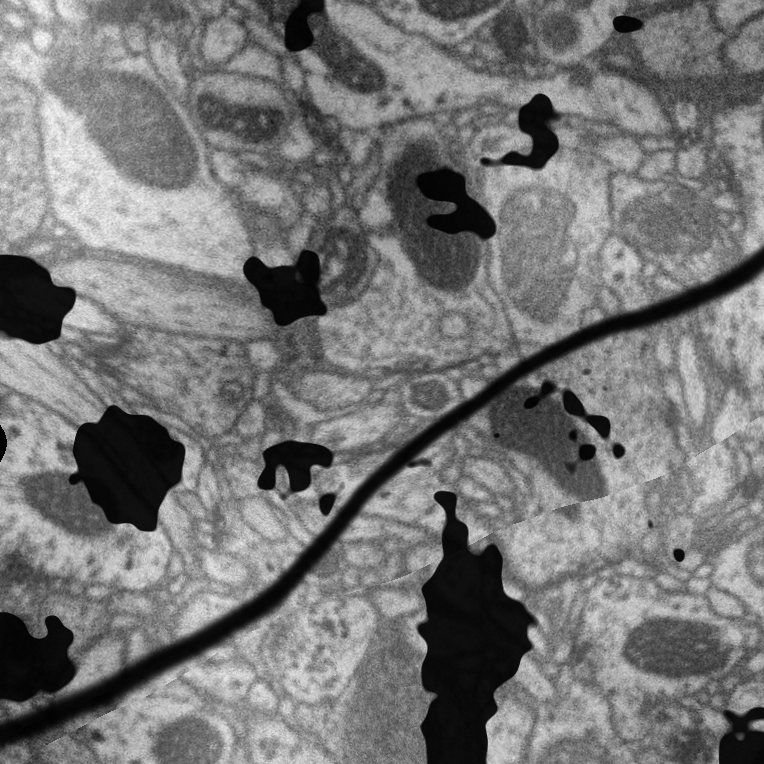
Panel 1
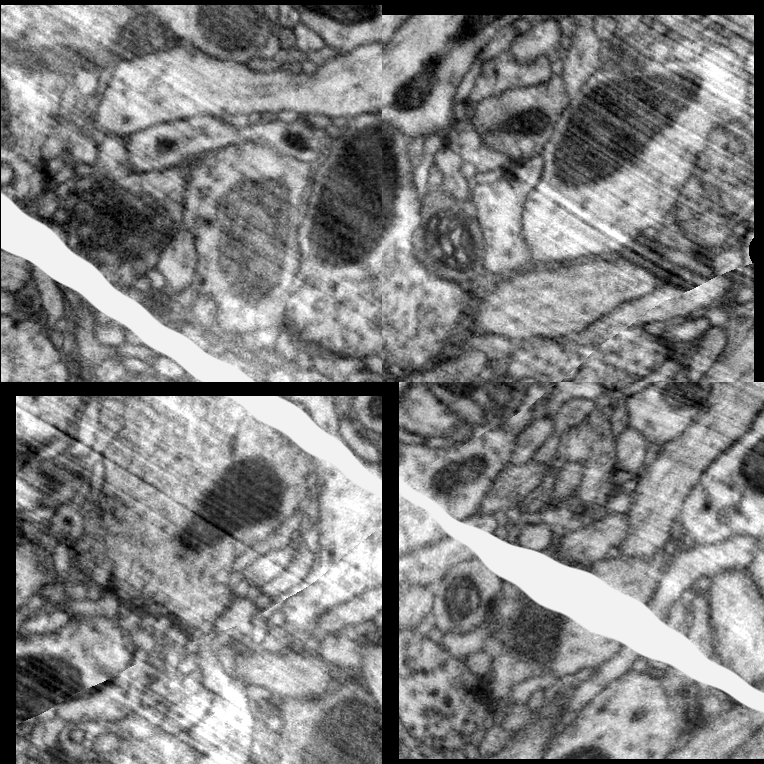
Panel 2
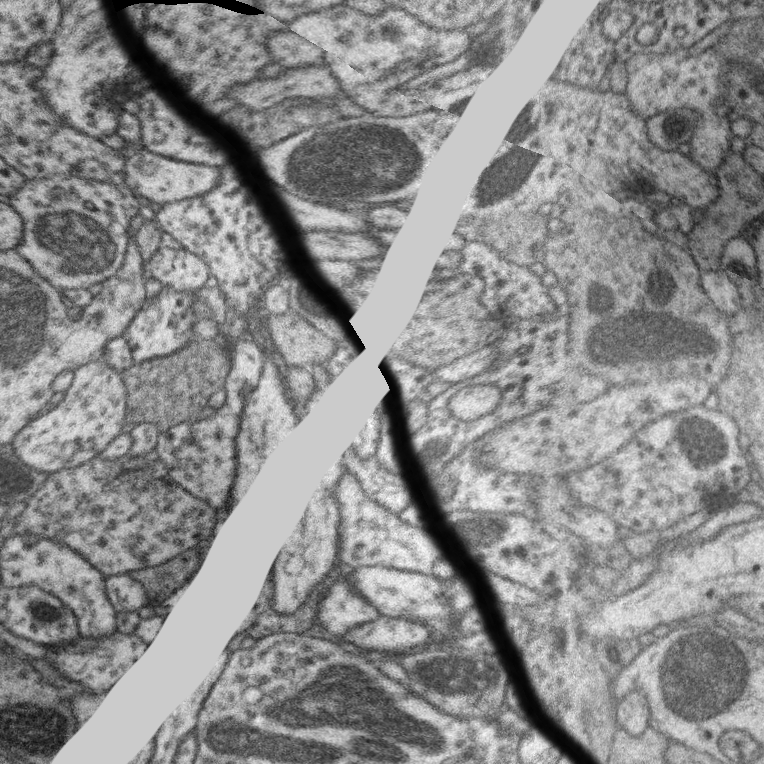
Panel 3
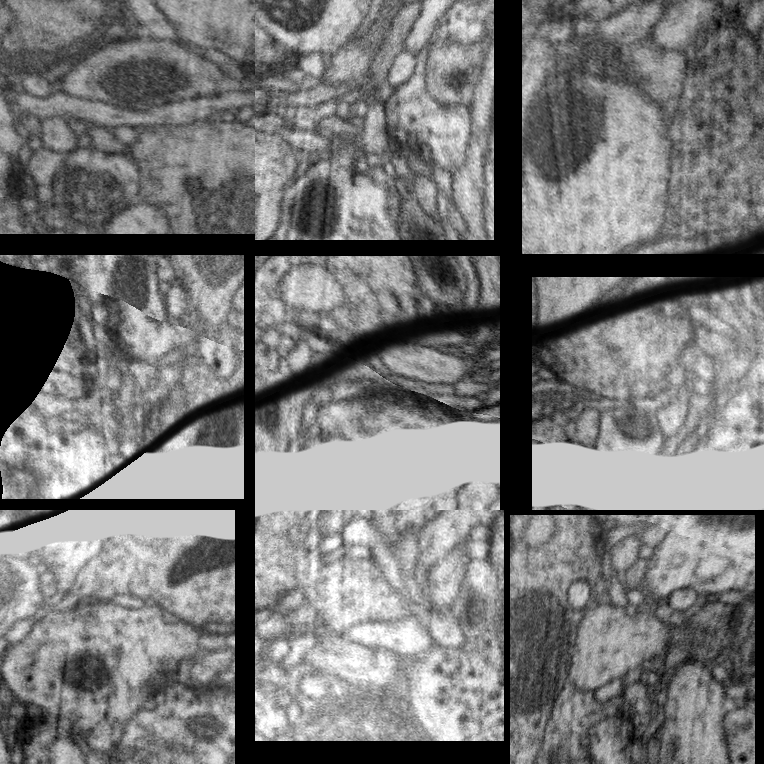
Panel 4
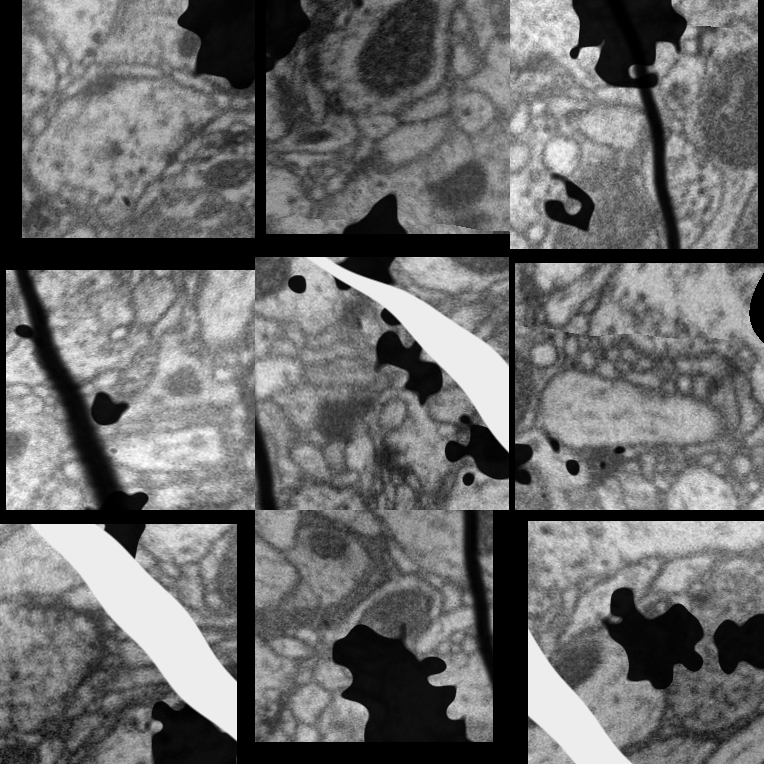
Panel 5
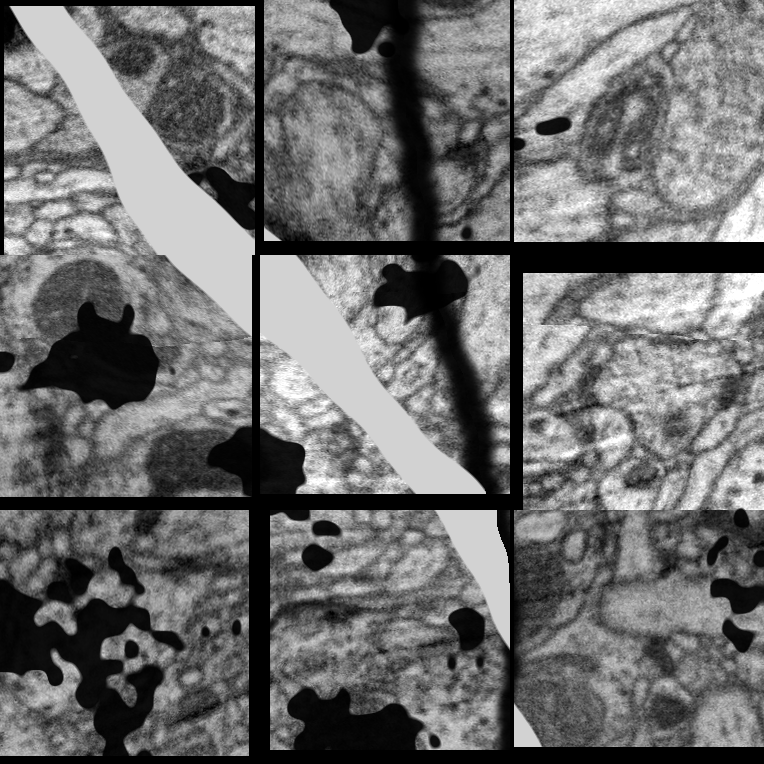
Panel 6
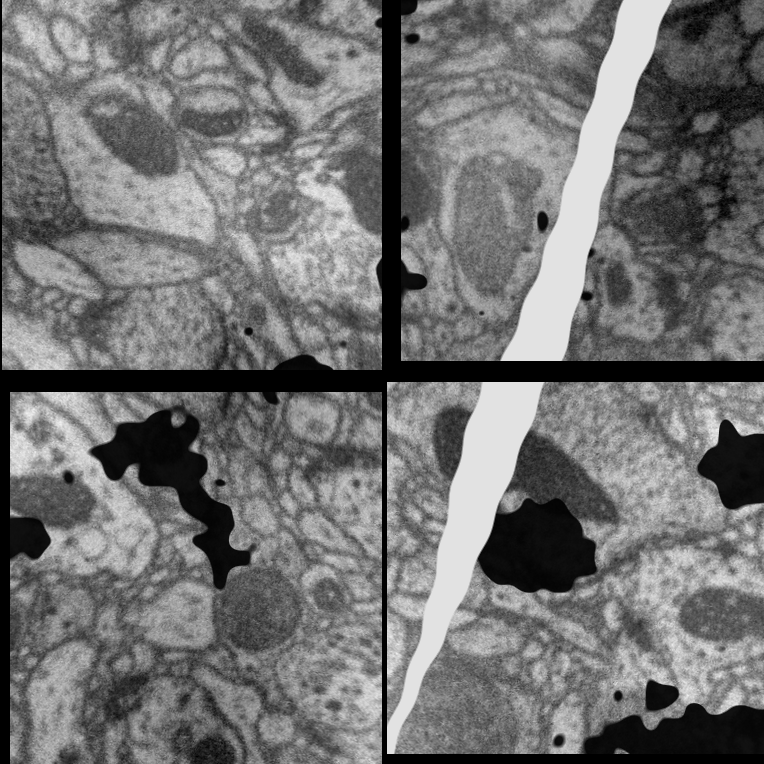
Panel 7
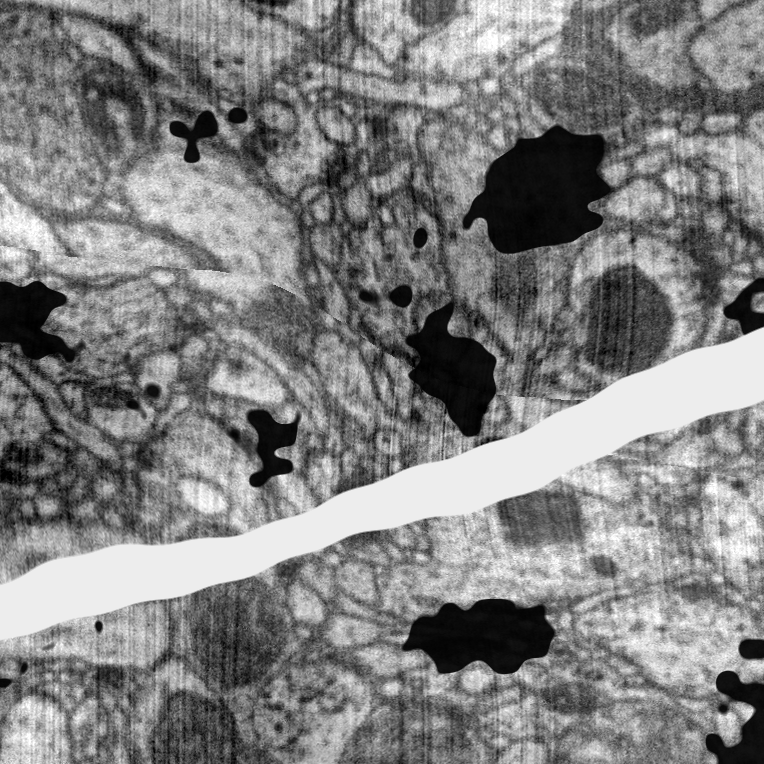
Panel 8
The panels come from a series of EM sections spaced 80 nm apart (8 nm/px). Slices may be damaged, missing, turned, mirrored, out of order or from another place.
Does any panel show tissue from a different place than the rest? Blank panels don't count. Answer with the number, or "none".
3

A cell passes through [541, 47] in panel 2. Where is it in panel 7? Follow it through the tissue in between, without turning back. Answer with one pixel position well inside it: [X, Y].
[198, 54]

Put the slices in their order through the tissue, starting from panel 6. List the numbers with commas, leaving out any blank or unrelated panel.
6, 8, 5, 4, 7, 1, 2

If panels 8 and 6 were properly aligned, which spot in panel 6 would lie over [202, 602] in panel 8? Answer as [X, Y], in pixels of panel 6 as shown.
[555, 574]

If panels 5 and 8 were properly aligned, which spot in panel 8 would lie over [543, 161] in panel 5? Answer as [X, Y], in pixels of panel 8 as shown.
[495, 683]

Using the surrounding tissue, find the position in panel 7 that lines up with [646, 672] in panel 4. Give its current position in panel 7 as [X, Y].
[118, 650]

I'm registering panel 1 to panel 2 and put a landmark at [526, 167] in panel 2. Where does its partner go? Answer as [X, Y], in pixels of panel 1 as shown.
[222, 164]

